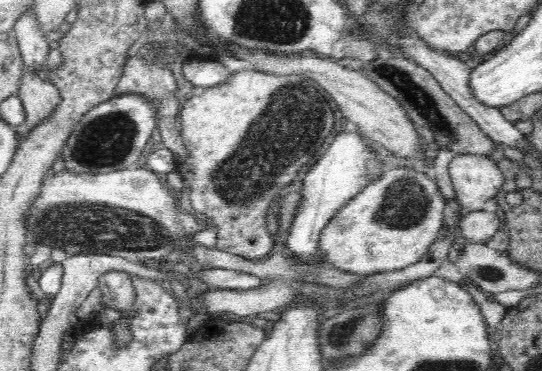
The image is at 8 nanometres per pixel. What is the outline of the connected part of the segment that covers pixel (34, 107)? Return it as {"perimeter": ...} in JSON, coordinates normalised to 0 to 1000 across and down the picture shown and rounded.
{"perimeter":[[[52,191],[41,199],[35,251],[30,256],[37,261],[50,313],[52,356],[81,321],[89,321],[114,267],[111,243],[85,221],[76,197]]]}

